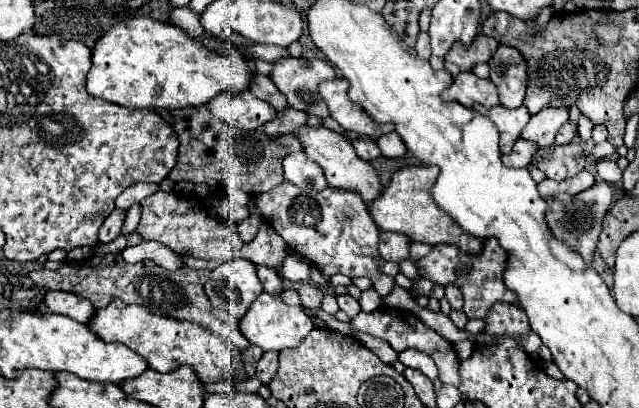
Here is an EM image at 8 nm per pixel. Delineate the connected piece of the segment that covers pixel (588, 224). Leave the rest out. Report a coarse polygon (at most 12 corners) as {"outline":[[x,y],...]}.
{"outline":[[606,182],[546,198],[546,222],[588,264],[612,204]]}

